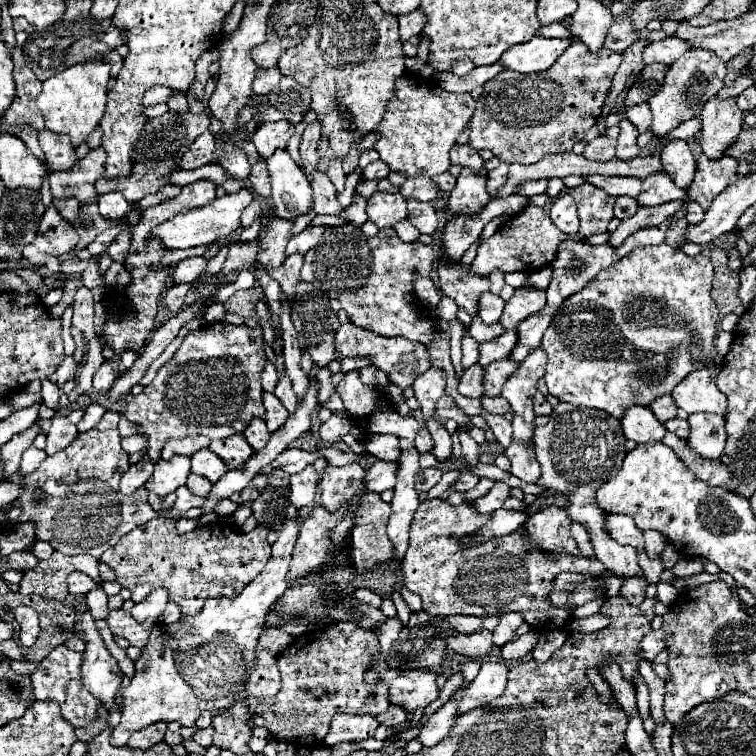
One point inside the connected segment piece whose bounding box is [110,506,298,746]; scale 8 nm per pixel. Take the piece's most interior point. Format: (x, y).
(192, 665)

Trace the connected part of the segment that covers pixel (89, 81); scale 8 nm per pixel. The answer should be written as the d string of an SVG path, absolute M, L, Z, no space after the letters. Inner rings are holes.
M98 60L70 66L60 74L48 78L42 84L42 92L36 100L46 120L46 128L56 134L68 134L72 140L72 146L86 142L88 134L100 124L104 116L108 80L110 80L110 64L98 62Z

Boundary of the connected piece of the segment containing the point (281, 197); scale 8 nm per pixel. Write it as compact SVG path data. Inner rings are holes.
M276 150L268 160L272 180L272 202L278 218L296 220L308 214L314 206L312 186L302 168L290 158L286 150Z

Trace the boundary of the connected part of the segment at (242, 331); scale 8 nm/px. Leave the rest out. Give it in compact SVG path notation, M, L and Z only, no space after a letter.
M228 322L206 324L188 332L176 354L158 370L150 386L134 396L124 416L142 426L150 436L148 456L152 462L160 460L164 444L172 438L208 436L228 438L244 432L254 416L264 418L260 372L266 364L262 330L248 326L232 326Z

